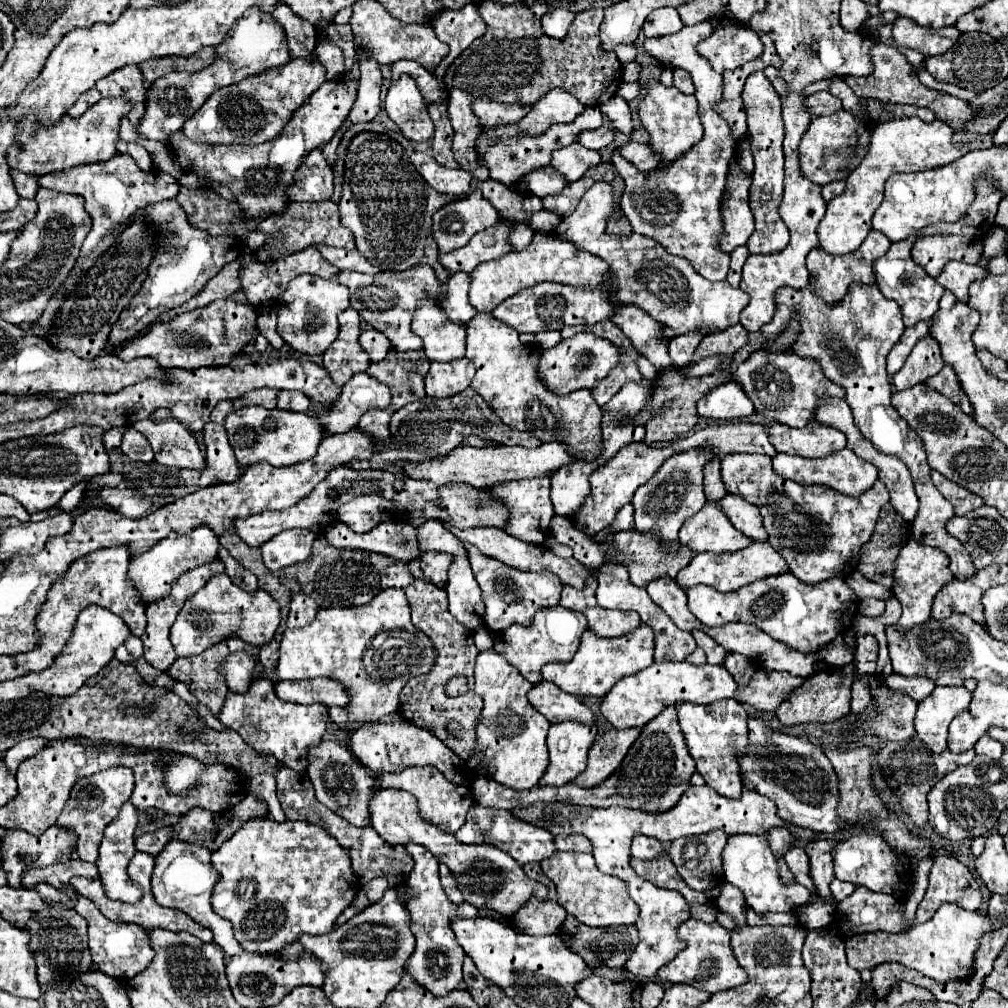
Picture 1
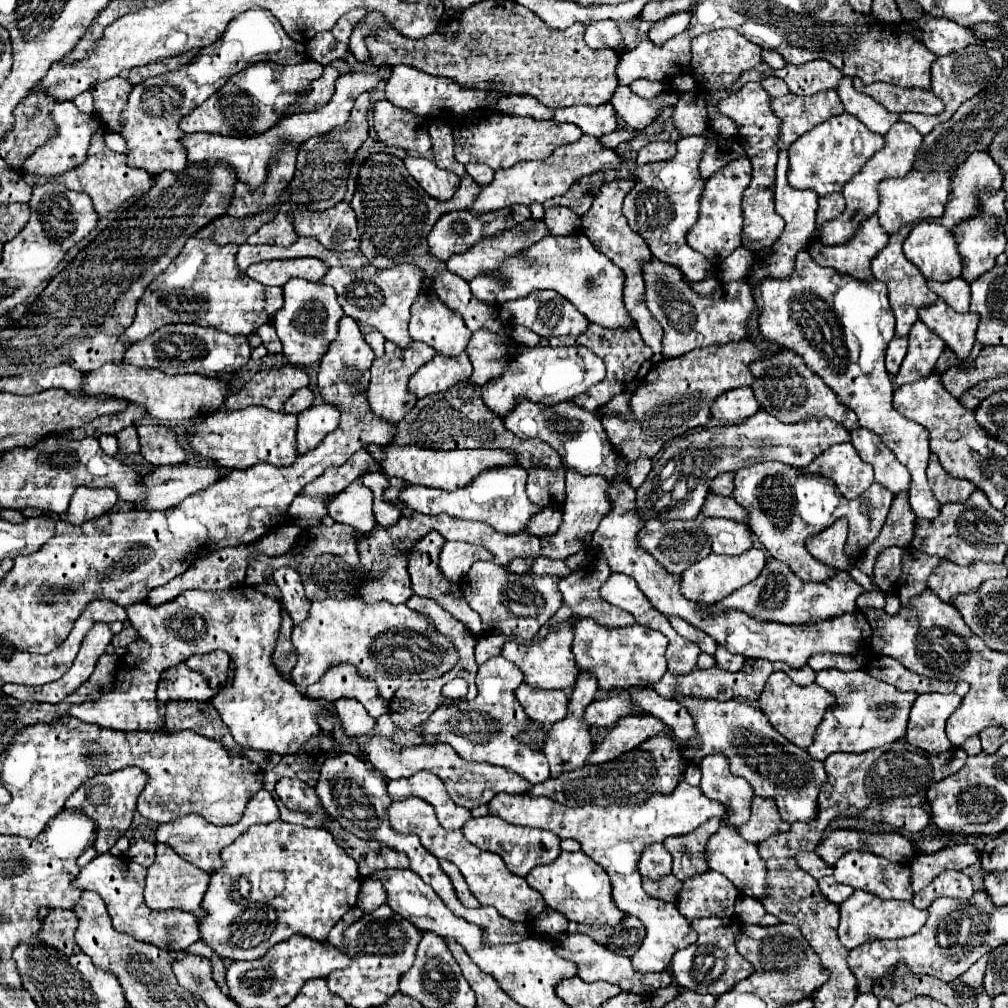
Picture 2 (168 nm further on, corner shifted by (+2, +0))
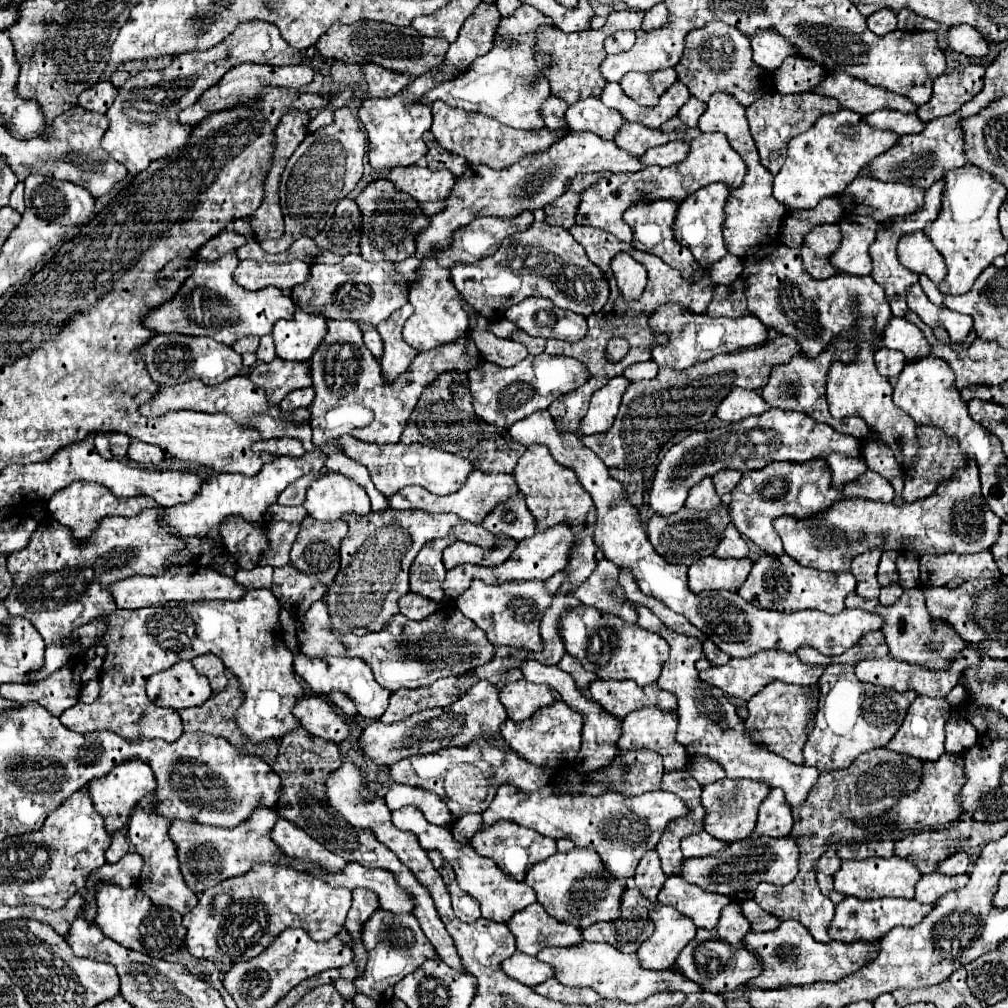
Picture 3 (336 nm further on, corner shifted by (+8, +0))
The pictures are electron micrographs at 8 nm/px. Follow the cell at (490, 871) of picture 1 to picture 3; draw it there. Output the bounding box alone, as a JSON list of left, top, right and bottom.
[392,806,536,922]

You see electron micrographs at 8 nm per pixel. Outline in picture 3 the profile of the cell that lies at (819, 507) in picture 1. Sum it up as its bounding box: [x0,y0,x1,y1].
[728,458,894,556]

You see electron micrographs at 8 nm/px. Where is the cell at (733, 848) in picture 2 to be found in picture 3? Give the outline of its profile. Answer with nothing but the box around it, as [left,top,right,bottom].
[682,832,728,858]

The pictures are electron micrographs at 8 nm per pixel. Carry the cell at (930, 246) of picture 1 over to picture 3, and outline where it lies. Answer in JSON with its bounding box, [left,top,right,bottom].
[898,230,946,284]

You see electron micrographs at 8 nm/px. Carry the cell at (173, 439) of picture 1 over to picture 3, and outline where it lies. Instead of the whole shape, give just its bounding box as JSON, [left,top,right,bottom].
[128,438,164,464]

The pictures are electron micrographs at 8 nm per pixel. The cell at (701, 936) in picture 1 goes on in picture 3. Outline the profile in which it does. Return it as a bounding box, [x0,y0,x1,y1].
[676,902,760,994]

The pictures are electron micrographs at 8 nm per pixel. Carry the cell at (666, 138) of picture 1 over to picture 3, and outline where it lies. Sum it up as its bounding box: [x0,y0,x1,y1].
[678,96,706,126]

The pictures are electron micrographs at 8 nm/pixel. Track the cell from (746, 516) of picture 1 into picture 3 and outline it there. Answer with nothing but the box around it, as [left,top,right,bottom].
[686,478,722,512]

